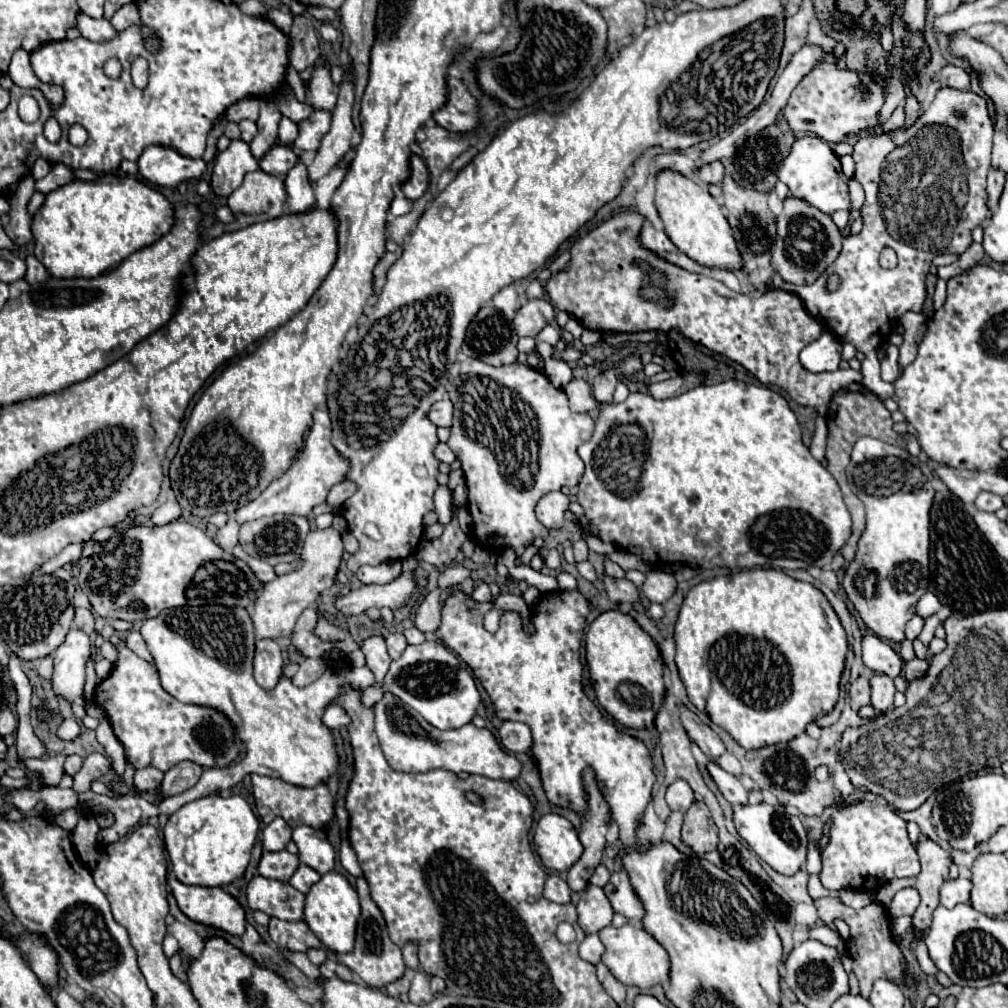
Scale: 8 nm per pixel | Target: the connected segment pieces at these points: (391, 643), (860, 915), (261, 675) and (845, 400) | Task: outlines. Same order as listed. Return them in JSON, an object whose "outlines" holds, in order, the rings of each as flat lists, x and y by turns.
{"outlines":[[[391,634,386,639,386,645,389,655,393,660,397,660,399,656,401,656,401,652,405,650,405,646,407,646,407,642,405,642,405,638,403,638,403,634]],[[819,898,815,900,815,908,819,912,819,918,825,924,833,924,833,920,845,920,847,926,851,928,851,938,847,940,847,948,849,948,849,956,853,958,853,968,855,968,855,976,859,980,861,986,861,996,869,998,871,986,875,980,883,978,889,982,901,982,905,980,905,956,901,952,901,946,893,940,891,930,887,928,887,910,881,904,869,904,865,908,853,910,845,904,841,904,839,898]],[[269,638,257,640,253,658,253,676,257,684,269,690,279,682,281,672,283,672,283,658,277,642]],[[849,384,847,388,841,388,833,398,831,398,831,404,829,404,829,412,827,412,827,428,829,428,829,436,827,436,827,452,825,452,825,458,827,458,827,470,831,472,831,476,837,480,841,492,843,492,843,500,847,504,847,510,853,518,853,526,851,526,851,538,847,540,847,544,843,546,841,554,845,556,847,562,851,562,851,558,855,556,855,544,857,544,857,538,861,536,863,528,865,528,865,510,863,510,863,504,861,500,849,492,849,484,847,484,847,478,845,478,845,466,849,464,849,456,851,456,851,448,855,444,855,440,859,436,875,436,879,440,885,440,889,444,897,444,897,446,903,446,903,442,899,440,899,436,891,430,893,428,893,420,891,420,891,412,883,406,883,402,869,390,865,390,865,386,861,384]]]}

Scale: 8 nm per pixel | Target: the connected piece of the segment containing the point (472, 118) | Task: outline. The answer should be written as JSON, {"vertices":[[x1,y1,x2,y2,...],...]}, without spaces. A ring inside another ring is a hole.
{"vertices":[[447,78,447,102,433,118,449,132,467,132,477,126,477,104,459,78]]}

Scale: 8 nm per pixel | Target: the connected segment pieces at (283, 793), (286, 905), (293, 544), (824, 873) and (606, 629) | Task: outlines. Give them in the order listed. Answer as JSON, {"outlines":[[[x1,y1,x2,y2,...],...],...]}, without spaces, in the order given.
{"outlines":[[[253,774,251,782,253,782,257,812,265,824,269,824,275,816,281,816,291,828,309,824,317,830,329,830,333,820,333,796,327,790,327,784,319,784,315,788,299,788,299,786,291,786,283,780,259,776,259,774]],[[255,876,247,886,247,902,253,910,281,920,301,920,305,894,295,890,289,882]],[[271,516,271,518,259,518,259,520,251,520,241,524,241,532,239,532,239,544,243,546,243,550,253,556,259,558,271,566,279,564,279,562,293,562,301,550,303,550,303,542,309,534,309,522,301,516]],[[867,800,835,804,829,820,829,842,821,850,821,884,827,890,875,892,893,878,917,876,921,866,917,852,907,836,905,820,891,808]],[[605,610,593,620,585,634,585,652,591,682,599,704,623,726,645,728,653,722,663,704,665,680,659,664,659,648,655,640,621,610]]]}

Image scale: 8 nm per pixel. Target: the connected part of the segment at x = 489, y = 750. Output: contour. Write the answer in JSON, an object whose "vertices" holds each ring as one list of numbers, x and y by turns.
{"vertices":[[385,694,381,702,373,706,375,710,375,732,381,742,383,754,389,766,397,772,429,772,429,770,451,770,469,772,495,780,515,780,521,772,521,762,501,750,495,736,487,728,475,728,465,724,457,730,437,730,431,726,417,710,405,706,393,694]]}

